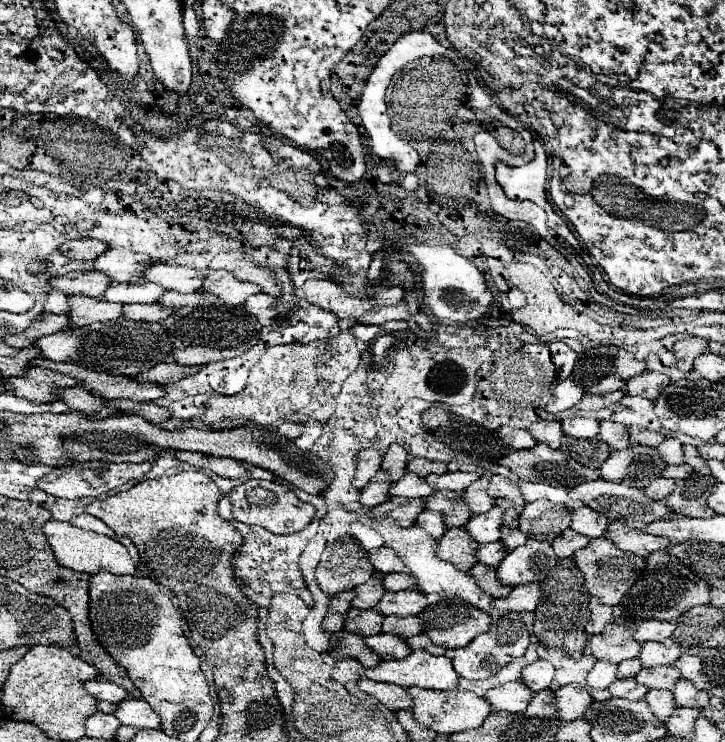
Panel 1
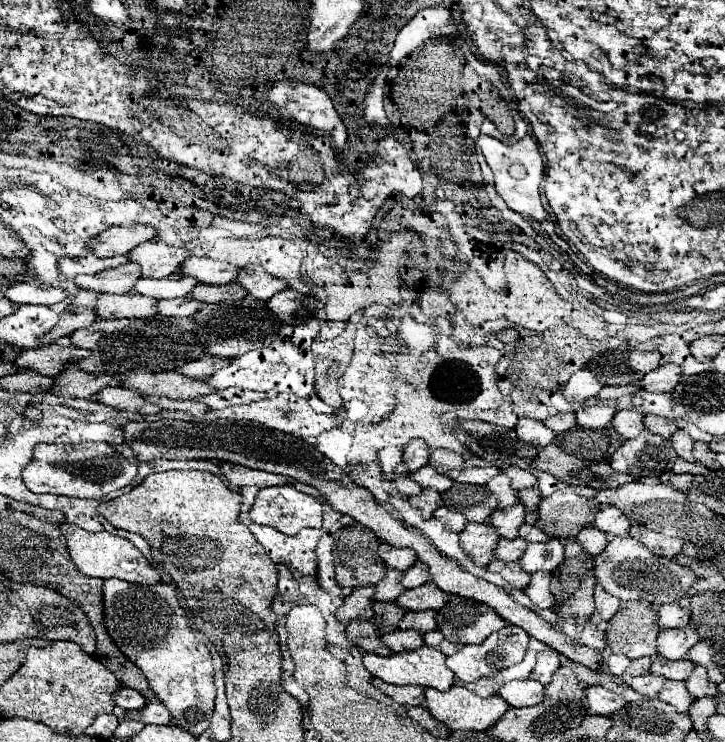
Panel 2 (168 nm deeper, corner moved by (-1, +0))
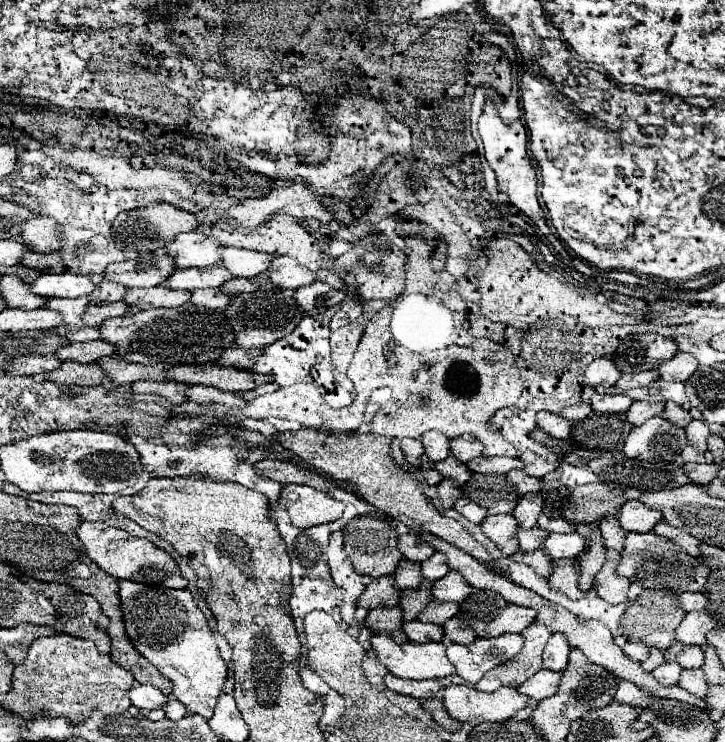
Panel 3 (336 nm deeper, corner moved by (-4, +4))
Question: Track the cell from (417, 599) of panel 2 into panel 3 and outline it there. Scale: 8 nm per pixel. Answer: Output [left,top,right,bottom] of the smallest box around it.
[432,571,472,601]

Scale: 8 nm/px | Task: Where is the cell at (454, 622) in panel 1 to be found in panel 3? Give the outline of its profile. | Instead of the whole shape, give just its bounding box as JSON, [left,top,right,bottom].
[458,591,536,637]

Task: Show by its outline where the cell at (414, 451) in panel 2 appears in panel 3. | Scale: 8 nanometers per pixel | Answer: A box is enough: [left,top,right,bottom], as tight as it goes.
[422,431,450,461]

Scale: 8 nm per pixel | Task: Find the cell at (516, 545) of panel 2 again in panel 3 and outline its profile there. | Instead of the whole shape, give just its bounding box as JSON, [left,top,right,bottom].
[518,527,548,551]

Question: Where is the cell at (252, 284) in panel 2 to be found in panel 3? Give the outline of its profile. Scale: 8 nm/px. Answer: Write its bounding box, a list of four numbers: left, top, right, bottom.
[266,257,318,289]

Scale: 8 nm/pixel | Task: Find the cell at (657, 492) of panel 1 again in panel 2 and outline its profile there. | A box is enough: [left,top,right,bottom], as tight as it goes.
[669,475,693,491]

